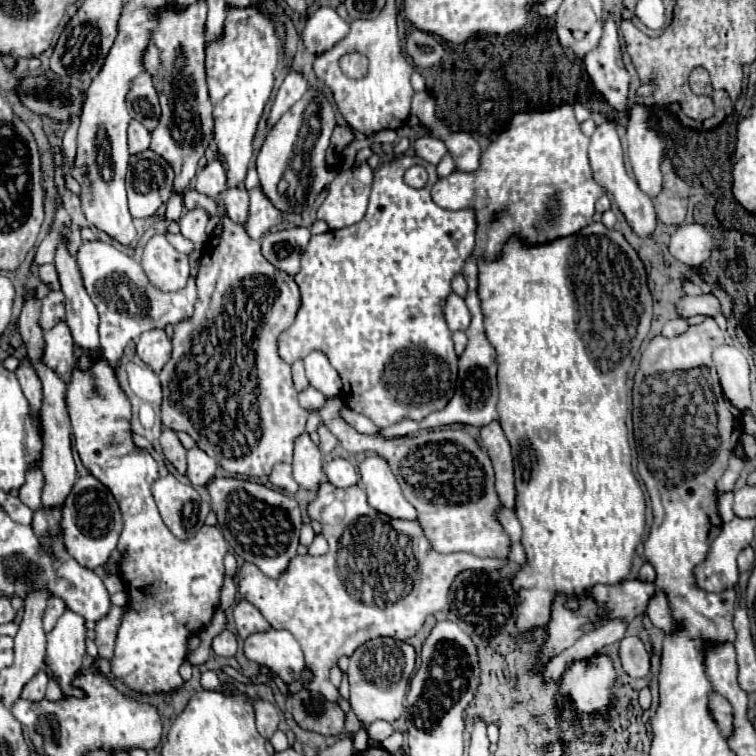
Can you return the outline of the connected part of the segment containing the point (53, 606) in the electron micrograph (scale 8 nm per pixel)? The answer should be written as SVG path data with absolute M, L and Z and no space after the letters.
M51 597L51 599L47 601L47 609L45 609L45 615L43 615L43 629L45 629L45 631L51 631L51 627L55 627L55 623L57 623L57 619L63 615L63 611L65 611L63 599Z

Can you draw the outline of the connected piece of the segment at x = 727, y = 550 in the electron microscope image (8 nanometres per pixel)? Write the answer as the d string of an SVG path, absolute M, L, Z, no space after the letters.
M739 519L725 523L721 533L711 543L711 551L707 559L695 567L695 581L697 587L709 593L721 593L729 587L737 585L739 571L737 571L737 555L753 541L755 519Z

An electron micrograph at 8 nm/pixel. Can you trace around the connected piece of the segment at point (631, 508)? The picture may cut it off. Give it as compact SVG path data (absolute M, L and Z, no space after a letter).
M591 223L589 227L581 229L577 235L571 235L569 239L557 239L549 245L539 247L527 247L519 239L509 239L503 255L493 263L479 261L479 297L483 301L483 313L485 313L485 331L489 337L489 343L497 351L497 363L499 363L499 423L505 431L505 437L509 439L511 451L513 451L513 465L515 465L515 491L517 491L517 503L515 503L515 515L523 527L523 551L525 551L525 565L517 569L511 585L515 585L517 591L517 627L523 635L531 635L537 629L547 629L551 621L551 609L559 595L565 595L565 607L571 611L577 611L581 607L583 597L591 597L591 589L595 585L615 585L625 581L625 577L631 571L631 561L635 555L637 545L643 539L645 531L645 497L643 491L631 473L631 449L627 441L627 371L633 363L635 353L639 351L643 339L649 333L651 327L651 293L647 289L647 275L645 267L639 259L639 255L633 251L633 247L625 241L625 237L619 231L607 229L603 223Z

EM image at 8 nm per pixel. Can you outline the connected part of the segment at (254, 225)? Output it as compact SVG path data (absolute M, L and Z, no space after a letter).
M261 187L251 191L251 207L249 207L249 219L247 219L247 233L253 239L261 239L265 233L269 233L271 227L281 223L285 215L263 195Z

